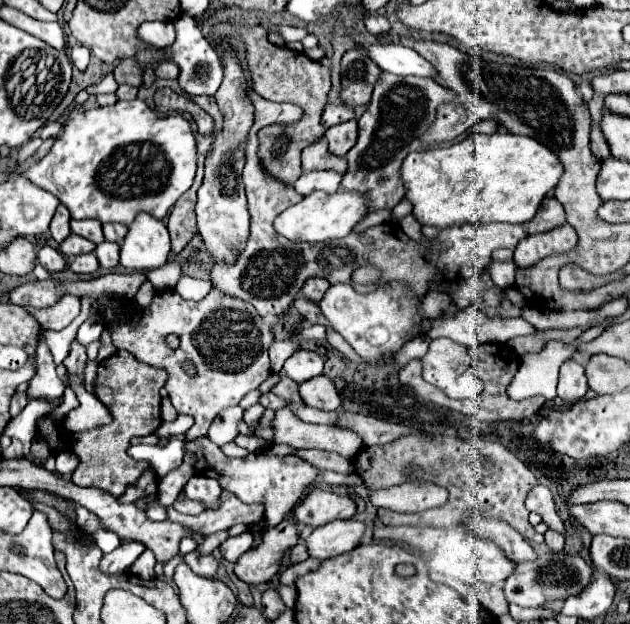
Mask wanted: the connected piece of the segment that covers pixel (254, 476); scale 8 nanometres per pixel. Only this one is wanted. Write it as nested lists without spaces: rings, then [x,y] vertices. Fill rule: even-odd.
[[[190,440],[184,442],[184,452],[190,452],[197,458],[195,474],[216,478],[224,490],[230,490],[246,504],[262,504],[268,514],[268,528],[282,522],[284,514],[290,512],[300,500],[302,492],[318,478],[318,468],[296,458],[296,456],[274,456],[274,454],[248,454],[244,458],[228,458],[210,440]]]

